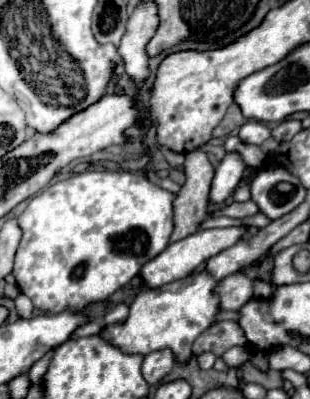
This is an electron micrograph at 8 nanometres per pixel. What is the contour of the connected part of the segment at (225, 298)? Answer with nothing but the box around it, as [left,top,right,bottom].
[215,258,273,310]

